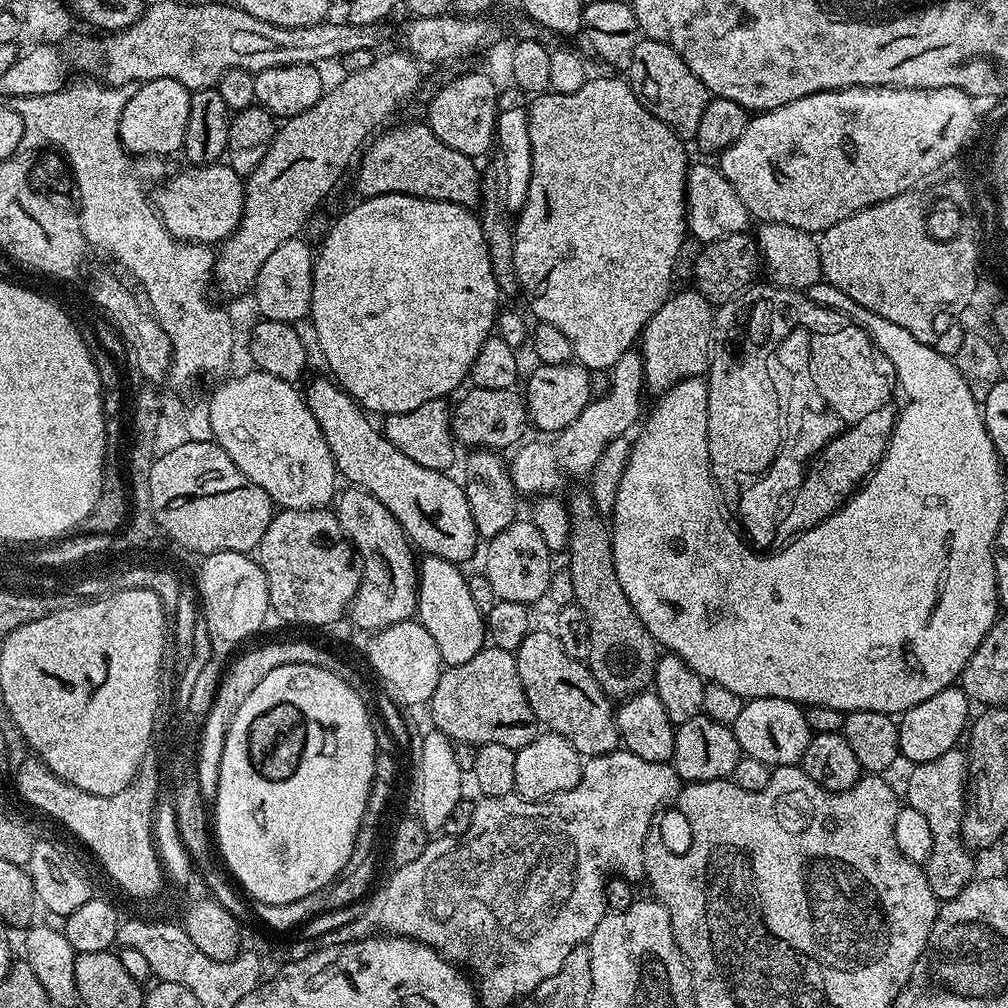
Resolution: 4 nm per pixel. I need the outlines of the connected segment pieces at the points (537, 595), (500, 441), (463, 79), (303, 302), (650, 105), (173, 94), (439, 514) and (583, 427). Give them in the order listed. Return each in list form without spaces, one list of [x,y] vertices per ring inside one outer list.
[[[518,518],[502,534],[487,541],[488,553],[484,556],[482,575],[488,579],[497,601],[518,602],[534,606],[548,592],[552,584],[553,553],[548,551],[542,539],[542,530],[532,524],[531,519]]]
[[[475,386],[460,400],[460,405],[452,408],[452,435],[461,445],[469,444],[469,449],[486,448],[489,450],[511,449],[525,439],[524,431],[529,431],[528,409],[519,391],[486,390]]]
[[[468,72],[465,76],[456,76],[436,97],[432,100],[432,105],[428,108],[426,123],[434,130],[434,134],[446,146],[458,150],[462,154],[473,158],[481,158],[493,151],[494,137],[496,133],[496,117],[498,111],[498,89],[496,84],[484,72]]]
[[[291,236],[266,262],[262,262],[262,270],[258,270],[254,299],[257,302],[261,317],[266,320],[277,320],[295,325],[309,315],[312,310],[312,266],[314,248],[300,236]]]
[[[641,38],[634,46],[634,58],[630,58],[630,66],[626,69],[628,85],[634,90],[638,102],[654,114],[674,134],[681,138],[695,137],[698,122],[702,122],[702,110],[706,110],[710,93],[708,87],[682,62],[682,58],[670,46],[657,40]]]
[[[174,78],[143,81],[134,98],[130,98],[122,110],[120,141],[124,144],[124,151],[137,157],[158,155],[168,158],[171,152],[179,153],[184,146],[191,97],[192,92]]]
[[[325,378],[325,380],[312,380],[306,388],[306,399],[308,408],[314,414],[326,442],[330,446],[330,454],[336,463],[336,471],[341,477],[348,479],[349,485],[366,490],[398,518],[402,530],[409,540],[421,553],[438,558],[446,558],[446,562],[457,566],[464,566],[464,563],[476,552],[478,537],[474,518],[470,515],[470,502],[466,502],[464,485],[459,479],[451,480],[448,472],[430,470],[426,466],[418,466],[418,462],[413,462],[388,441],[379,427],[371,424],[369,413],[365,412],[359,404],[353,400],[349,392],[344,391],[335,380]]]
[[[629,350],[622,354],[622,358],[618,358],[618,362],[607,369],[606,376],[608,389],[604,396],[597,395],[589,400],[582,414],[578,414],[578,418],[570,422],[570,426],[540,438],[544,440],[529,439],[515,449],[516,457],[510,460],[510,471],[517,493],[524,495],[525,492],[531,498],[560,494],[568,480],[591,477],[610,442],[620,436],[628,436],[631,428],[637,427],[641,419],[640,407],[644,404],[644,396],[646,397],[644,359],[639,351]]]

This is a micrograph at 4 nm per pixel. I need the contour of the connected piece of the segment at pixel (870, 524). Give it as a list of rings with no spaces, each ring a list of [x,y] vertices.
[[[823,278],[814,282],[814,286],[810,286],[806,293],[812,302],[838,311],[867,332],[884,354],[887,363],[896,368],[899,391],[903,399],[904,396],[908,399],[908,405],[899,409],[898,419],[892,425],[892,436],[888,439],[887,449],[879,457],[872,474],[848,496],[836,512],[826,517],[816,528],[806,530],[791,543],[785,543],[771,554],[761,554],[755,547],[746,543],[745,537],[739,531],[736,533],[734,529],[728,528],[727,522],[724,521],[724,512],[720,509],[721,497],[718,495],[716,482],[712,479],[712,463],[708,449],[708,381],[704,376],[679,380],[657,399],[660,401],[657,402],[656,409],[649,414],[648,421],[646,416],[643,421],[644,429],[642,424],[639,429],[640,437],[635,437],[632,444],[628,465],[622,474],[610,513],[614,570],[618,574],[618,582],[622,582],[622,590],[626,590],[626,598],[630,598],[630,604],[634,606],[638,618],[642,618],[642,626],[646,626],[649,634],[656,639],[657,645],[671,655],[682,658],[686,666],[690,666],[690,670],[694,670],[709,684],[726,686],[726,690],[734,690],[734,694],[743,696],[745,701],[782,698],[793,700],[801,706],[830,706],[845,714],[858,710],[903,714],[906,710],[918,706],[918,702],[934,698],[938,690],[953,687],[964,673],[966,662],[970,662],[974,650],[978,650],[988,631],[996,625],[1001,606],[996,589],[992,543],[996,541],[998,526],[1006,514],[1004,480],[1000,477],[1002,461],[996,455],[996,447],[993,446],[984,425],[981,401],[976,400],[974,394],[970,394],[970,386],[966,386],[962,374],[958,374],[955,363],[949,357],[938,354],[932,344],[918,342],[918,338],[910,334],[910,330],[902,330],[902,326],[882,318],[882,314],[874,314],[874,310],[858,306],[858,302],[850,298],[850,294],[842,294],[838,286],[829,284]]]

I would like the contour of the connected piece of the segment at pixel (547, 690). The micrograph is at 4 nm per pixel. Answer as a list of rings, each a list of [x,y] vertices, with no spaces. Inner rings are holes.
[[[530,631],[514,655],[530,710],[534,710],[537,721],[547,731],[566,738],[584,758],[617,751],[621,738],[616,729],[613,701],[600,689],[587,663],[570,658],[570,654],[562,650],[555,631]]]

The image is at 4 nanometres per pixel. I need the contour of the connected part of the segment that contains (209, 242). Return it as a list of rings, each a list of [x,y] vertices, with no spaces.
[[[227,162],[202,164],[189,167],[187,170],[189,172],[180,172],[177,176],[175,174],[169,175],[157,187],[161,188],[156,192],[156,200],[154,196],[154,207],[164,221],[166,230],[174,239],[183,242],[195,242],[205,246],[219,245],[234,231],[242,218],[245,181]]]

